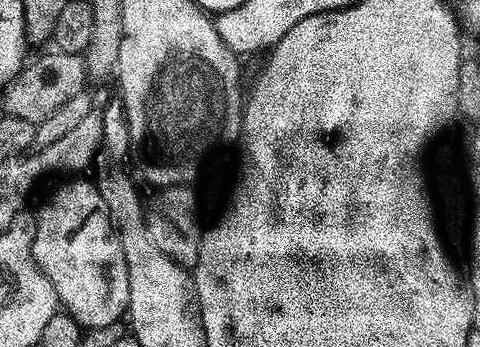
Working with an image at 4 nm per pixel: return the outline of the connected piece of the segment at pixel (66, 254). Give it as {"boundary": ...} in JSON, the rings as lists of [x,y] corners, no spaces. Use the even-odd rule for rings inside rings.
{"boundary":[[[73,179],[70,185],[65,185],[62,189],[57,189],[49,197],[49,202],[42,207],[41,213],[36,214],[37,230],[35,231],[35,243],[33,244],[33,254],[37,260],[37,265],[43,271],[43,275],[47,275],[47,279],[51,279],[51,287],[55,287],[55,295],[57,296],[60,308],[64,312],[70,313],[78,323],[82,330],[88,331],[95,327],[107,327],[111,323],[121,321],[126,316],[129,307],[129,276],[127,275],[127,259],[123,255],[123,247],[118,230],[115,228],[115,218],[109,214],[107,203],[103,203],[103,195],[99,195],[96,184],[92,180],[81,181],[85,179]]]}

